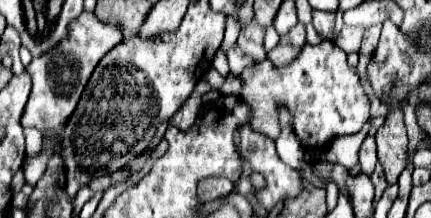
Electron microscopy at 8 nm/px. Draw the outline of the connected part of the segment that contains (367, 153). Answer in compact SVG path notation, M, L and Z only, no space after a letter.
M366 137L360 147L360 167L366 175L372 175L376 165L376 143L374 137Z

